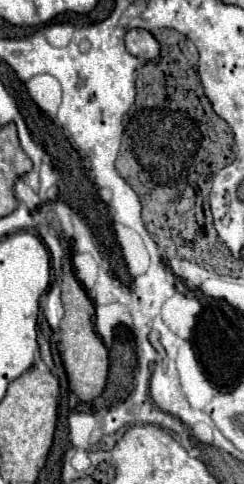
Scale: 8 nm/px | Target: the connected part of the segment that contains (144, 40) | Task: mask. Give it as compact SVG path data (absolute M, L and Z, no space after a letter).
M130 29L124 39L126 39L128 53L134 57L142 57L142 59L150 61L160 55L158 41L144 29Z

